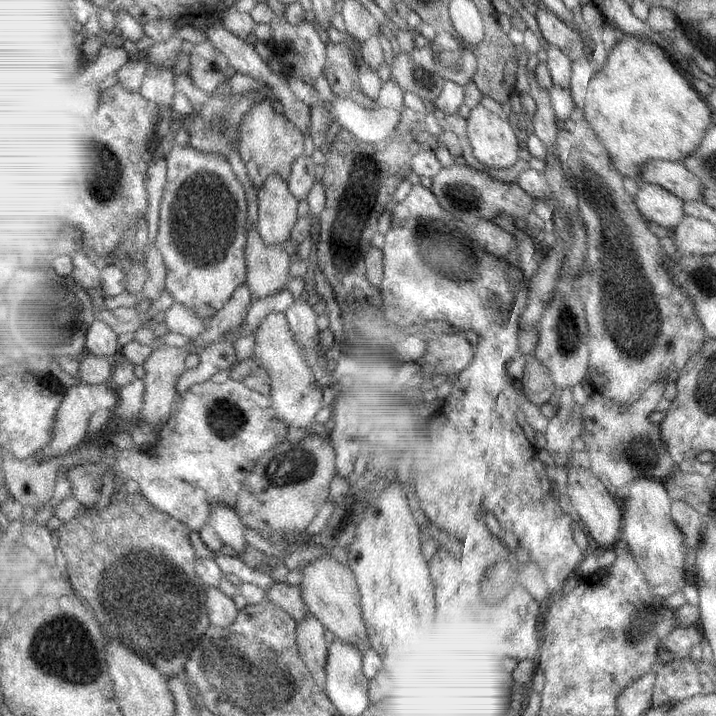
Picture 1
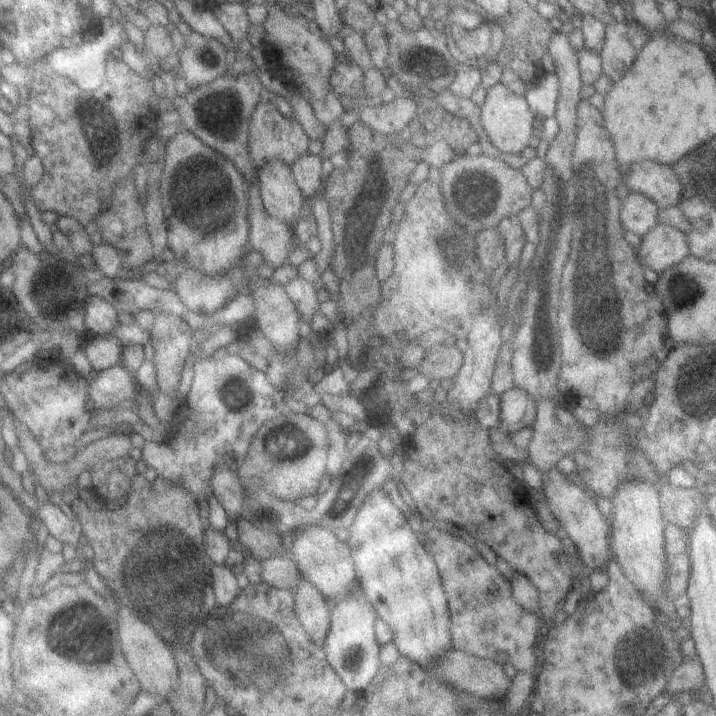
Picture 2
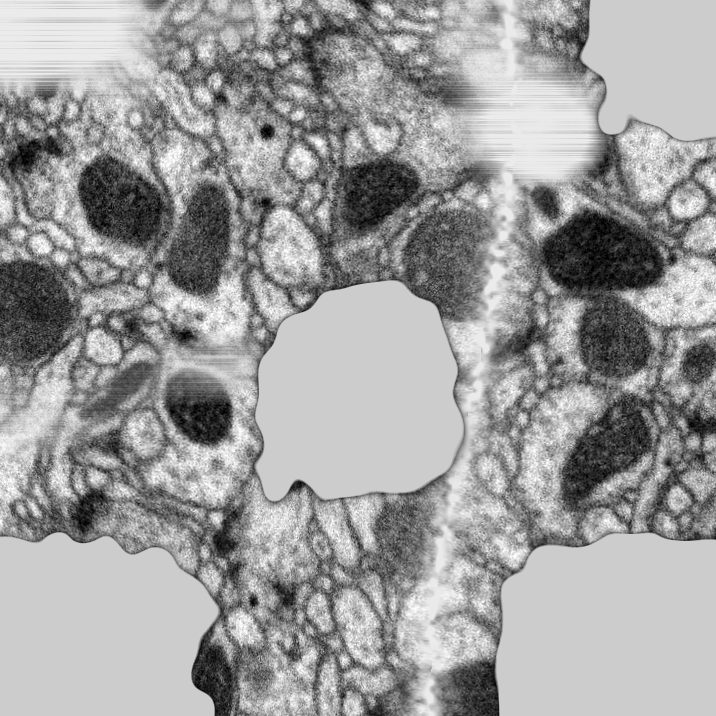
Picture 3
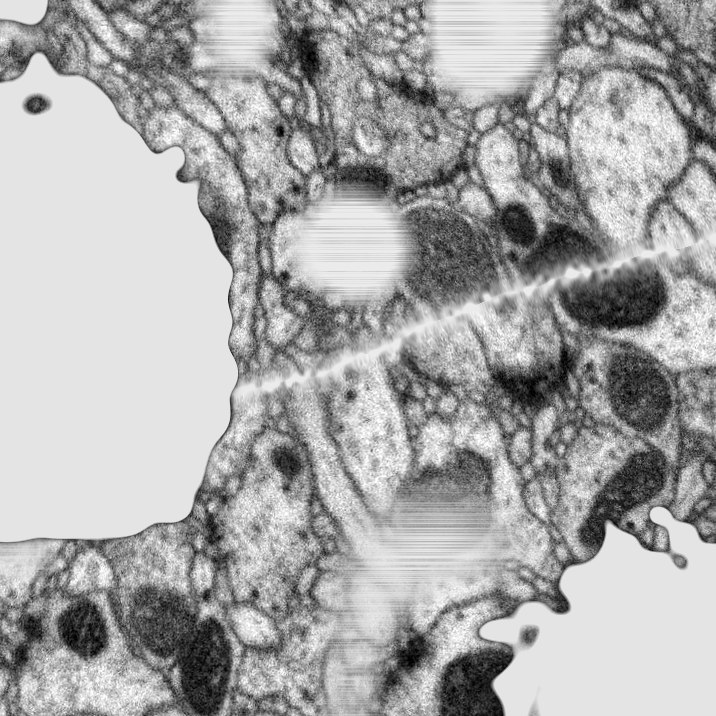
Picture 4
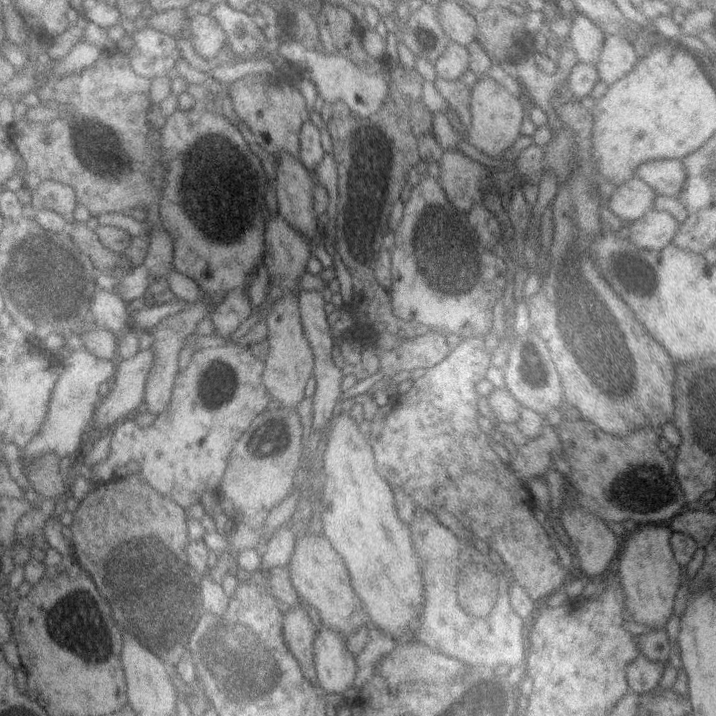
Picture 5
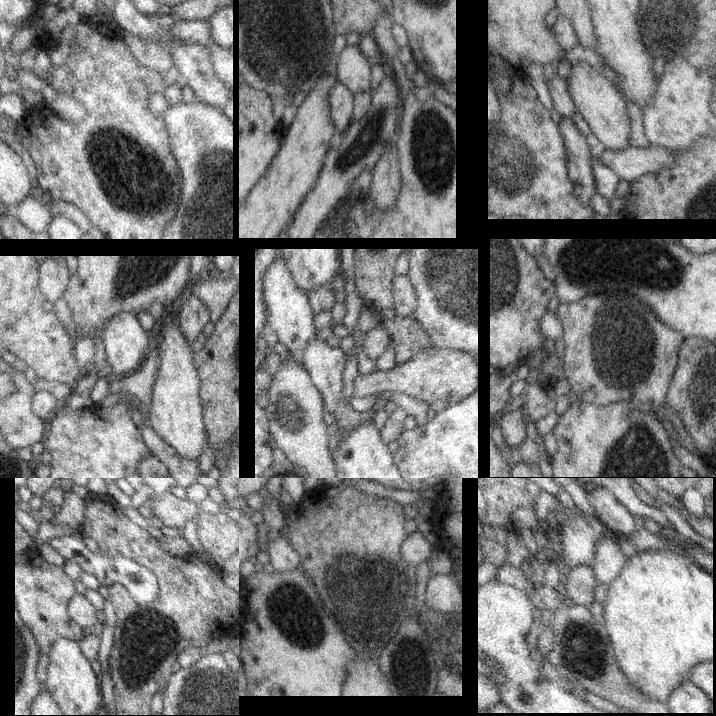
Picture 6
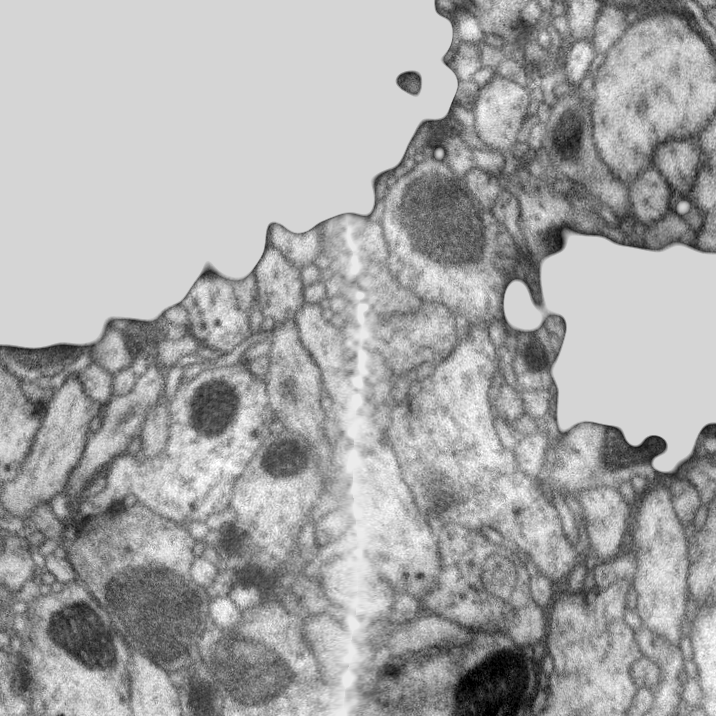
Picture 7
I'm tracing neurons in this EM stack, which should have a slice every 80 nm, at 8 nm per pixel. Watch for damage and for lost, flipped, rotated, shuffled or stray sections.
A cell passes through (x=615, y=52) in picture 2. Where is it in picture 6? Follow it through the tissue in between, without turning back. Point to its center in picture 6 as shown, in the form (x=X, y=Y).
(x=609, y=557)

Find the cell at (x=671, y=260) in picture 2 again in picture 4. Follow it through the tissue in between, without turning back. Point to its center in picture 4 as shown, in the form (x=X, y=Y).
(x=711, y=258)

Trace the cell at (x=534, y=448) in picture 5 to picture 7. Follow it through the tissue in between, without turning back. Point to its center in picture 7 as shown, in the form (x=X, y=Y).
(x=531, y=451)

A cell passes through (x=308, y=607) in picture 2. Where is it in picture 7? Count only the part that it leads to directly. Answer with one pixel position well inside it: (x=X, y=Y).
(x=330, y=639)

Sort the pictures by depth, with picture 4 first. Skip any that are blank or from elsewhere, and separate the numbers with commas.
4, 3, 6, 7, 5, 1, 2

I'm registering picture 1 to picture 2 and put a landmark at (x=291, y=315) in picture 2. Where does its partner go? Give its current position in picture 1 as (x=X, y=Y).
(x=287, y=336)

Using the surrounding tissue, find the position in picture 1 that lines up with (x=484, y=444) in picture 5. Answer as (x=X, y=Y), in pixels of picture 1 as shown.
(x=518, y=433)

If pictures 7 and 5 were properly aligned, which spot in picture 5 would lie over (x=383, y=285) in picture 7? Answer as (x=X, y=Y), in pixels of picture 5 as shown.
(x=387, y=311)

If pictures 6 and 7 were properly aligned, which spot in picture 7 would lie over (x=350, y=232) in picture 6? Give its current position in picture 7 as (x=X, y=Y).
(x=119, y=488)

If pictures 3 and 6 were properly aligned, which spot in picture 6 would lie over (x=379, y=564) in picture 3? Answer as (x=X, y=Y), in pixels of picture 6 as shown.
(x=627, y=58)

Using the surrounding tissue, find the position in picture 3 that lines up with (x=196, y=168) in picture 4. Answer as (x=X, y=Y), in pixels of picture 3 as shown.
(x=190, y=183)

